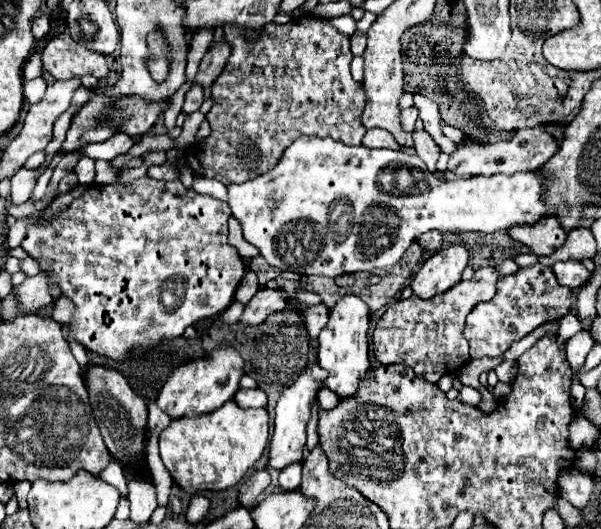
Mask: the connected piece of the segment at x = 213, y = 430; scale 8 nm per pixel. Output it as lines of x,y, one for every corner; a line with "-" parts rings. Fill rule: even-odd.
226,401
220,409
206,413
206,415
190,415
174,419
162,433
160,433
160,457
172,479
188,493
196,491
218,491
238,485
250,467
262,457
268,445
268,411
266,409
242,409
236,401

